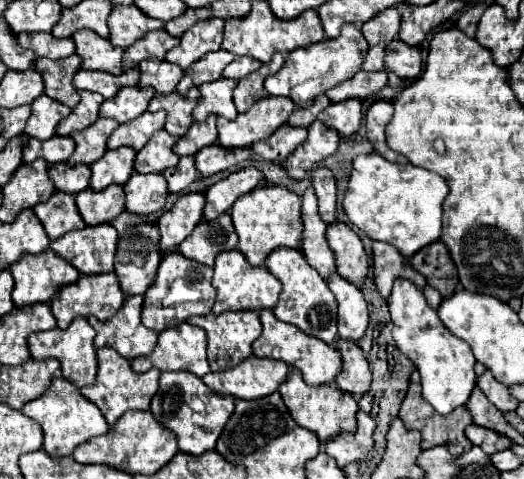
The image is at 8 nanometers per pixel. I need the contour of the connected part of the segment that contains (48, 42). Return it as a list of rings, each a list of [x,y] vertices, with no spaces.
[[[20,33],[16,35],[16,39],[20,47],[32,49],[38,57],[64,59],[68,53],[72,55],[76,51],[72,39],[56,39],[50,33]]]

